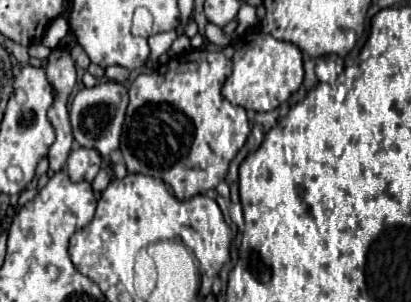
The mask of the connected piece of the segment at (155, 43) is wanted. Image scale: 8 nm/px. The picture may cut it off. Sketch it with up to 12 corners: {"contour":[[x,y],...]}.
{"contour":[[177,31],[157,33],[149,37],[149,67],[157,65],[159,55],[169,51],[177,39]]}

